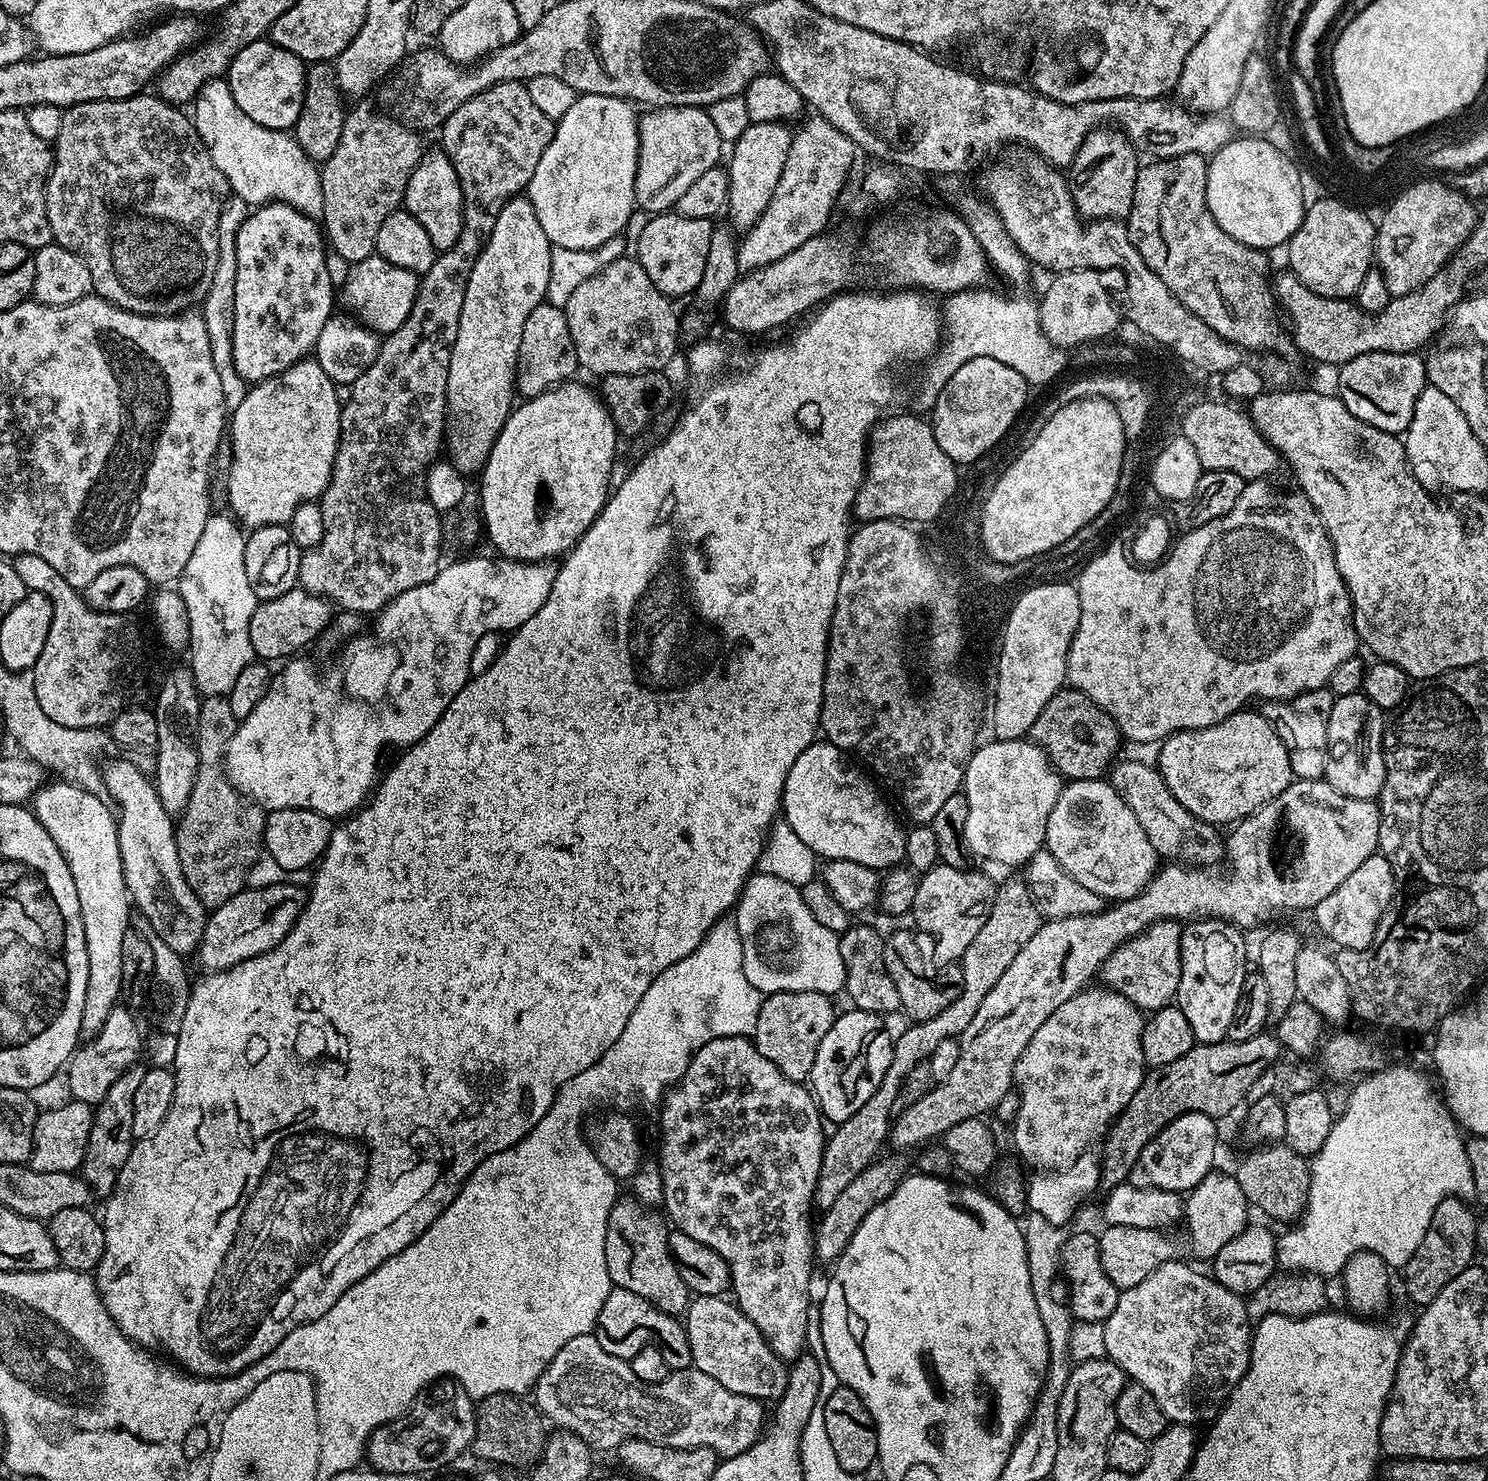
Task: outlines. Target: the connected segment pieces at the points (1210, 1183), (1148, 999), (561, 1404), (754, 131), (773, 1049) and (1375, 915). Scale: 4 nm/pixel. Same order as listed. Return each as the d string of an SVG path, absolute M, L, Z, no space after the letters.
M1219 1170L1209 1172L1197 1188L1187 1193L1184 1200L1183 1223L1188 1223L1188 1232L1192 1235L1192 1252L1201 1256L1205 1262L1211 1261L1243 1228L1250 1223L1250 1205L1246 1194L1242 1194L1242 1186L1238 1186L1235 1175Z
M1159 920L1150 927L1144 928L1137 936L1132 936L1125 944L1118 946L1110 958L1106 958L1102 969L1103 983L1113 992L1122 994L1134 1006L1138 1006L1145 1013L1151 1014L1159 1008L1169 1007L1175 1001L1178 982L1182 978L1182 934L1184 933L1181 921Z
M592 1334L570 1338L570 1342L554 1354L548 1369L536 1379L534 1403L549 1425L556 1424L552 1426L572 1432L593 1450L616 1450L621 1442L631 1438L671 1448L709 1448L716 1452L717 1457L727 1458L742 1454L760 1439L766 1424L766 1408L761 1401L726 1390L722 1382L714 1382L710 1374L702 1374L702 1370L694 1366L669 1371L667 1378L657 1384L640 1381L629 1361L606 1354Z
M784 122L749 123L748 128L742 130L742 134L731 145L732 157L729 158L728 164L726 160L728 174L726 216L733 229L752 228L754 222L762 218L762 210L770 206L770 198L774 198L778 178L782 178L782 169L786 166L786 158L790 158L790 142L793 135L793 129Z
M774 992L765 995L758 1010L758 1026L754 1033L754 1043L762 1058L770 1058L786 1078L804 1082L814 1070L814 1058L826 1030L836 1021L837 1009L832 1009L833 1001L817 992Z
M1383 854L1366 858L1338 890L1333 890L1322 902L1318 902L1314 909L1316 924L1324 936L1329 936L1336 943L1337 949L1353 948L1362 950L1370 946L1376 937L1376 927L1388 905L1392 903L1393 896L1397 895L1398 882L1392 873L1392 867Z

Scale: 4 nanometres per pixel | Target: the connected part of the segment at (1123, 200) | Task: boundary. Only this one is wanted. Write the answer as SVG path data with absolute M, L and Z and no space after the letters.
M1101 126L1086 134L1066 172L1068 192L1077 213L1085 221L1127 221L1134 202L1136 175L1142 167L1141 161L1136 161L1136 155L1137 149L1129 144L1127 136L1115 127Z

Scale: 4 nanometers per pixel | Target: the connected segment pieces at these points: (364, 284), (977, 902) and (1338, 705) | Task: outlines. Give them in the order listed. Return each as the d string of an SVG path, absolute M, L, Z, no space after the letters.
M375 254L362 262L351 265L346 282L342 285L344 300L353 308L351 311L365 328L369 328L371 332L381 337L386 337L394 330L398 330L398 326L402 326L402 322L410 318L410 310L414 310L414 302L419 289L420 282L417 273L402 270L386 262L386 258Z
M940 862L917 879L917 893L914 894L910 916L916 919L915 927L921 933L932 935L936 943L934 956L941 965L959 961L966 946L970 946L978 930L982 930L996 897L997 881L992 881L984 872L972 871Z
M1363 691L1333 699L1328 719L1328 761L1324 779L1338 790L1338 794L1359 800L1376 800L1379 797L1388 773L1384 764L1385 727L1385 709L1370 702Z

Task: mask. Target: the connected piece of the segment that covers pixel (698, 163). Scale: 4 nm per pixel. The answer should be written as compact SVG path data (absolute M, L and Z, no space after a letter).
M678 106L677 108L653 108L640 116L640 145L638 146L638 170L634 178L634 194L637 209L642 213L659 214L675 209L678 198L690 190L690 185L698 182L706 170L721 163L720 147L722 141L710 114L704 108Z

